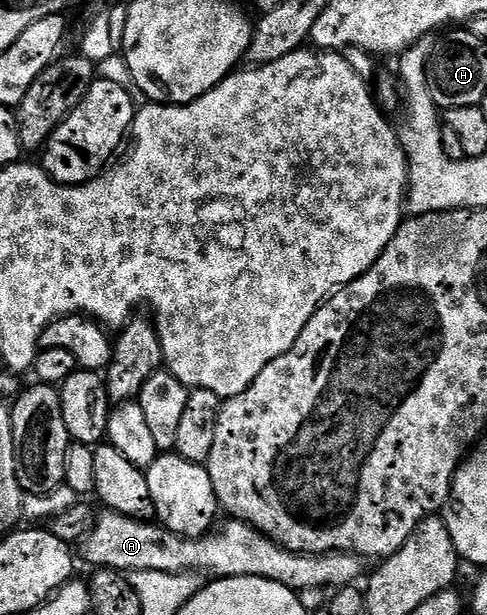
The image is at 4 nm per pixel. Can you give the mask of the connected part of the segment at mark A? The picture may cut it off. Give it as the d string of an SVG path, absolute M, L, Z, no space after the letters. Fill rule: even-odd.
M111 511L101 514L101 517L99 514L95 518L94 527L88 532L88 536L79 542L78 550L84 556L85 563L92 565L91 567L113 569L123 575L138 571L199 571L204 575L213 573L211 576L216 579L261 577L293 591L324 589L327 585L332 585L333 590L352 587L359 582L356 580L360 576L365 576L365 558L357 557L355 553L295 553L278 542L271 541L262 531L244 521L228 519L224 526L221 524L203 537L183 537L152 521L139 521Z

